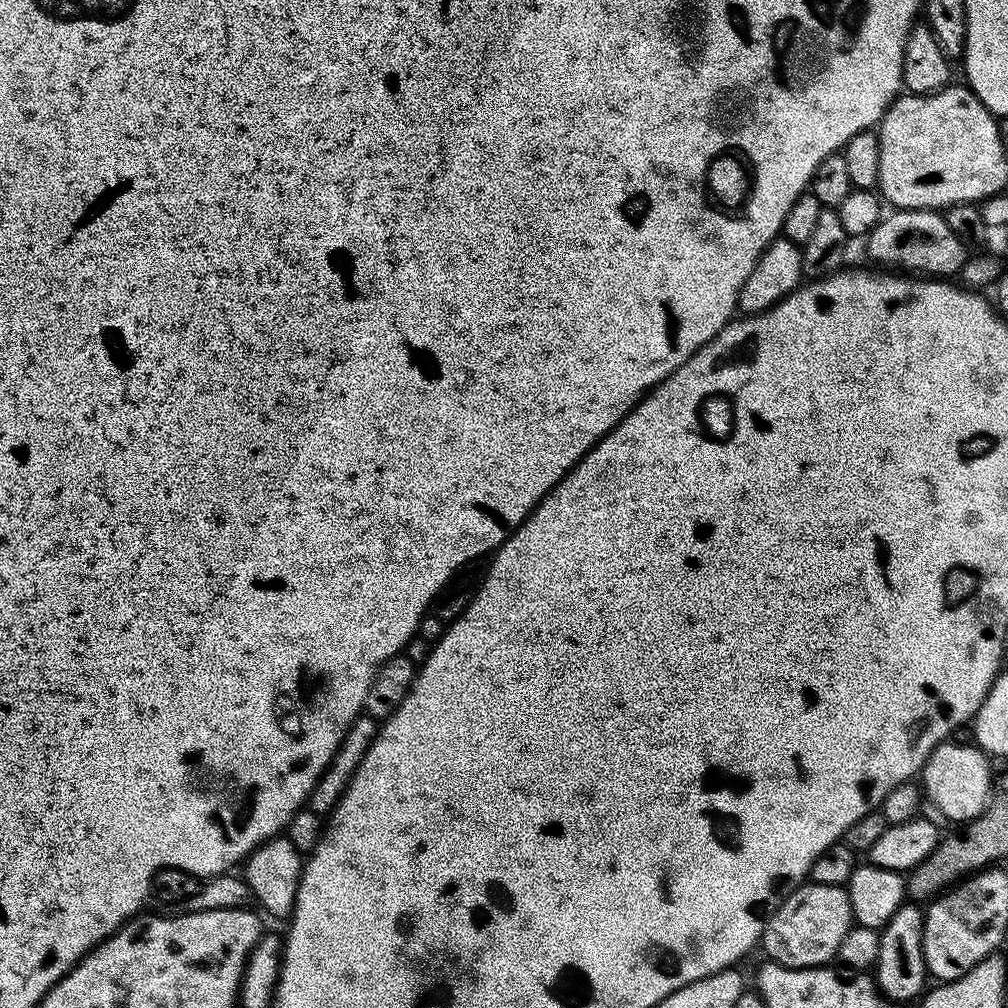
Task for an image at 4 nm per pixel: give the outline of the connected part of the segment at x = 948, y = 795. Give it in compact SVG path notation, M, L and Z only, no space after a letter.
M952 743L939 744L932 751L922 769L922 777L924 776L922 788L930 803L938 806L938 810L946 814L949 822L967 822L981 816L994 795L993 761L987 752L971 743L968 743L969 745Z

